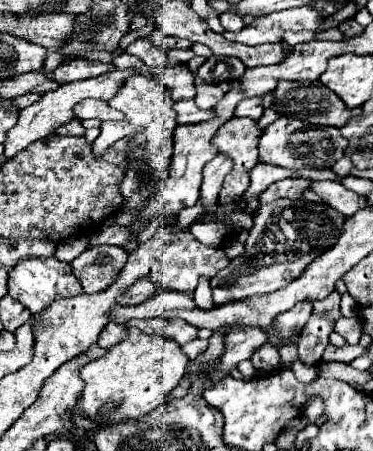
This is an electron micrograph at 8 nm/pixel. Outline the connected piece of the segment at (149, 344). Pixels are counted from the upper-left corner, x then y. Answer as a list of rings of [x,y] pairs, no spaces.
[[[127,328],[125,340],[111,346],[105,356],[81,368],[81,380],[85,382],[85,388],[79,406],[101,426],[137,420],[161,406],[165,394],[169,394],[179,384],[187,366],[185,360],[189,362],[181,346],[171,338],[145,334],[139,328]]]

